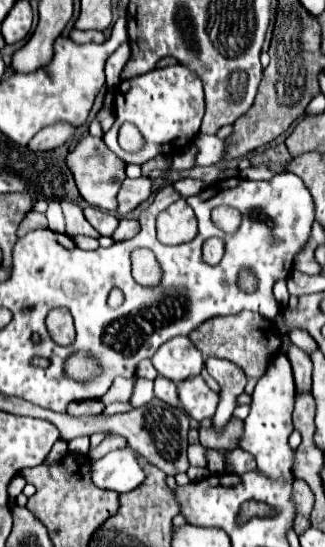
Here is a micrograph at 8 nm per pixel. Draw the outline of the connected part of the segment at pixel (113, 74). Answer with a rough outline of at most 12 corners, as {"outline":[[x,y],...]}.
{"outline":[[123,43],[105,64],[106,87],[116,89],[130,58],[129,43]]}

